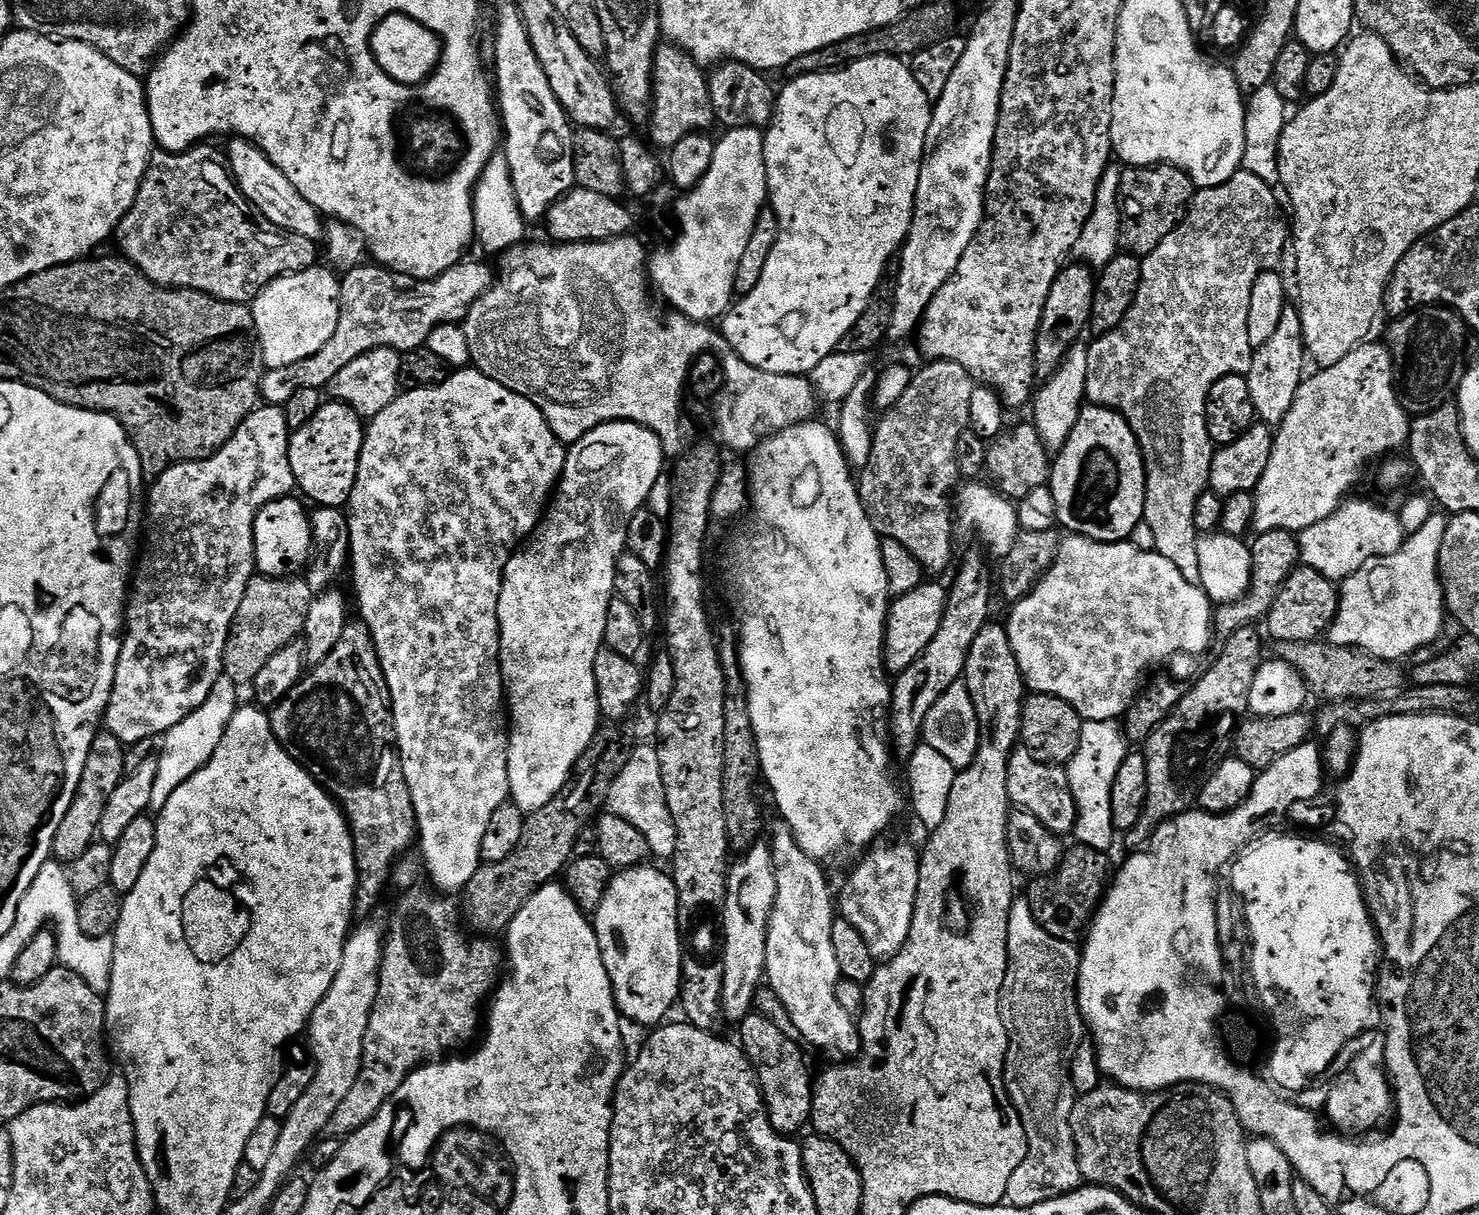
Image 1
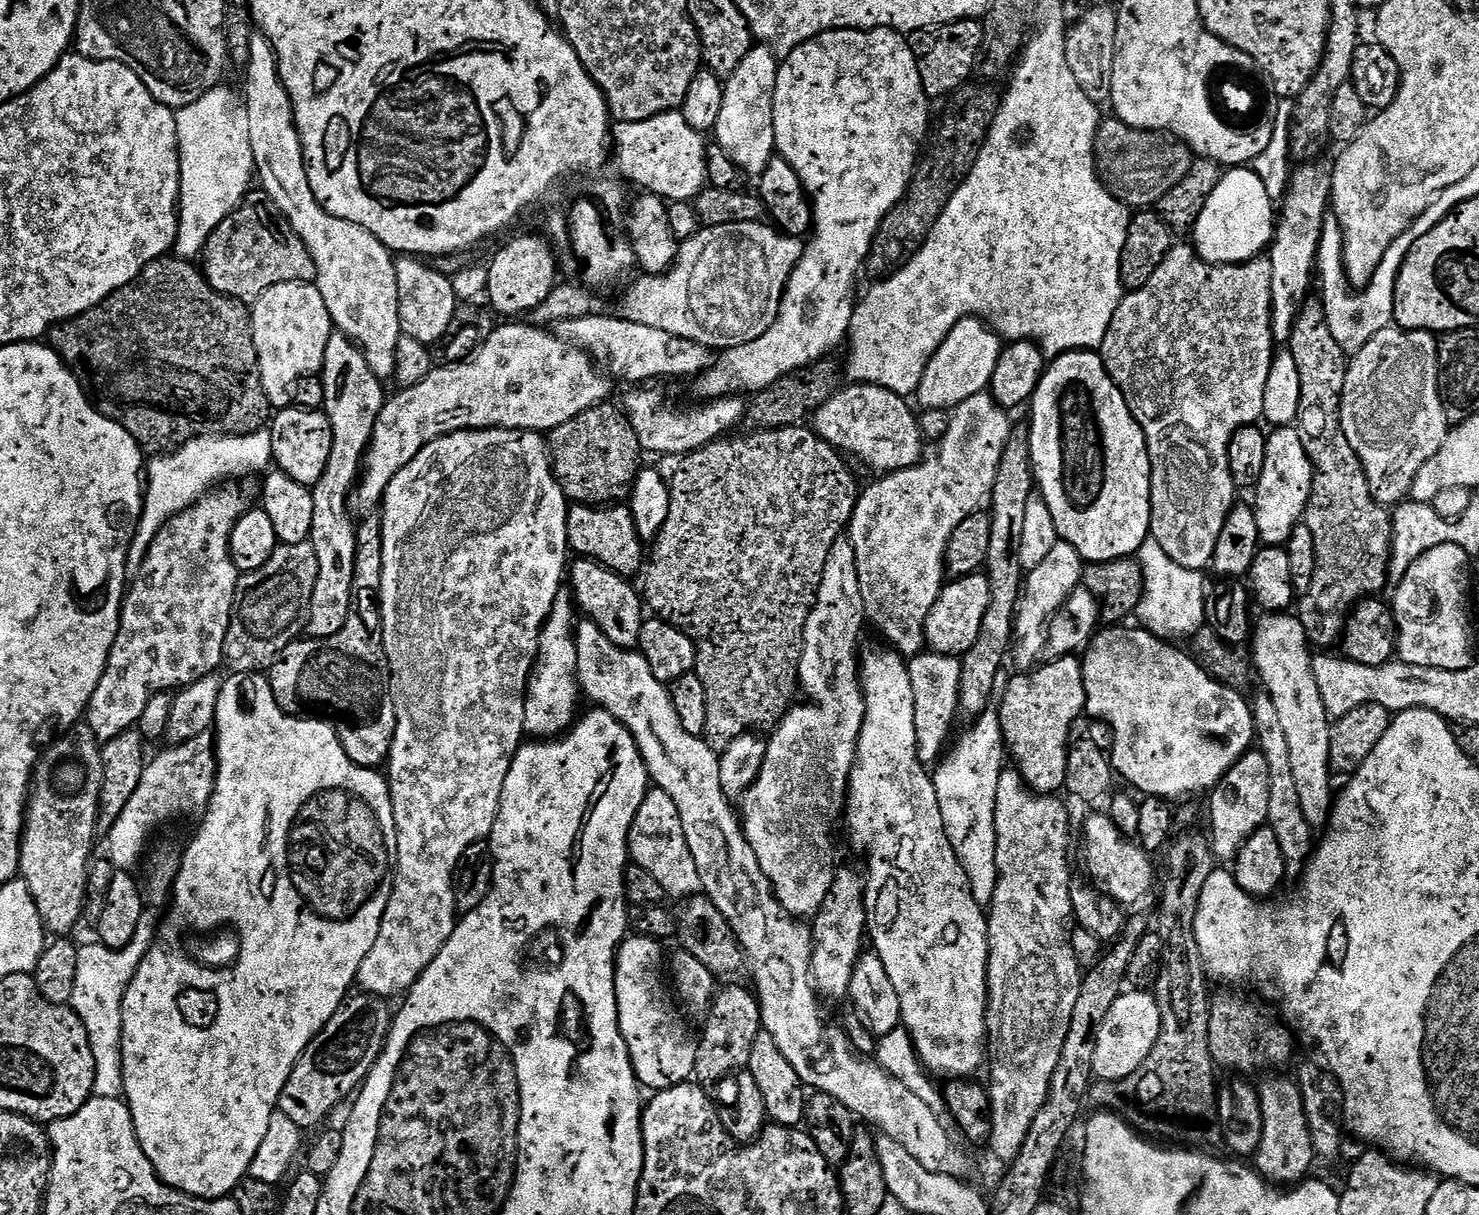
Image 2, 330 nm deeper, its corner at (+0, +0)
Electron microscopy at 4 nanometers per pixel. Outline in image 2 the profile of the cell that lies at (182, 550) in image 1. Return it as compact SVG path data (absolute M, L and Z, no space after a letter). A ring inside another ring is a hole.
M228 486L213 487L189 508L166 521L144 555L144 561L135 569L120 610L120 629L110 650L108 665L86 713L86 723L101 742L118 738L127 728L136 728L153 693L171 693L184 688L198 682L198 678L213 675L216 667L224 664L224 643L242 575L232 561L230 538L234 526L250 508L238 489L224 487Z

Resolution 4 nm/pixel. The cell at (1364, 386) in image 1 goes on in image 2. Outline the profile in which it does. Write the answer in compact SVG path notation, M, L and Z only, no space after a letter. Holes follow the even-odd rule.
M1395 326L1384 328L1378 334L1374 334L1374 338L1370 338L1370 342L1366 342L1366 346L1362 346L1360 352L1355 353L1349 359L1348 373L1346 374L1346 382L1342 390L1342 398L1340 399L1340 425L1344 427L1344 437L1350 442L1352 449L1358 454L1358 458L1364 463L1364 472L1368 476L1370 482L1370 490L1372 496L1379 504L1385 506L1395 506L1409 495L1412 489L1412 482L1418 470L1422 470L1422 466L1430 458L1434 458L1434 454L1446 442L1450 431L1450 417L1444 411L1444 404L1440 401L1440 387L1438 386L1438 354L1436 353L1437 337L1430 332L1405 332L1403 328Z

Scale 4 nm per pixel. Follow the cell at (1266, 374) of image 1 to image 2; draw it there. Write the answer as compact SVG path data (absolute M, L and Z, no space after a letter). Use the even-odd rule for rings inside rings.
M1295 427L1276 428L1267 433L1266 460L1263 463L1261 480L1256 484L1254 511L1260 542L1264 546L1287 545L1294 526L1304 519L1308 499L1312 493L1312 463L1302 446L1302 438Z

